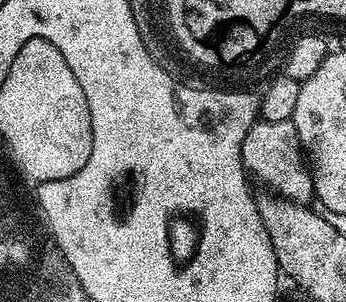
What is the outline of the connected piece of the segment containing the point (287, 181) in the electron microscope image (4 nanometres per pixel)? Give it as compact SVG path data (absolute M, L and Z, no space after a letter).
M256 120L249 128L243 141L243 167L252 179L260 178L272 186L280 198L289 198L304 204L312 201L315 182L311 179L308 159L299 137L294 121Z

